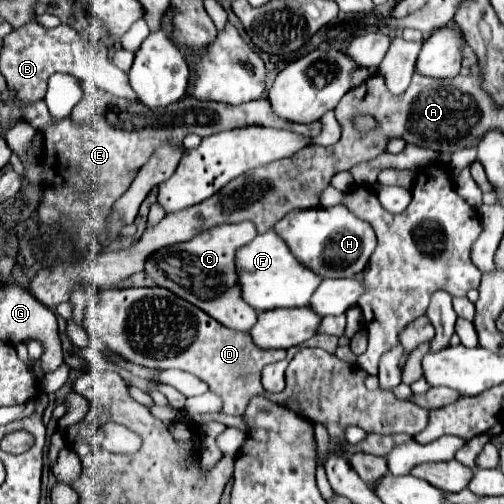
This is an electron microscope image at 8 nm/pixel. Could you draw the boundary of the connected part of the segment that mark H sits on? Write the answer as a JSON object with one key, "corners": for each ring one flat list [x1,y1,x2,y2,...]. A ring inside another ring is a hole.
{"corners":[[345,206,291,210,291,214,285,214,273,230,281,236,291,254,321,278,353,278,361,274,377,244,371,226,355,218]]}

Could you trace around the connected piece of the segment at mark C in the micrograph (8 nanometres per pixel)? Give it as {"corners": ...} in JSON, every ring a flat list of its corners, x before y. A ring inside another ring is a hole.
{"corners":[[251,222,221,224,215,228,203,230,201,234,197,234,187,242,171,244,153,252,145,260,145,274,157,286,167,288,179,298,199,306,223,326,231,330,247,332,257,318,257,310,251,306,245,306,243,298,239,298,239,284,237,284,233,258,235,258,235,250,251,242,255,236,257,236,257,230]]}

